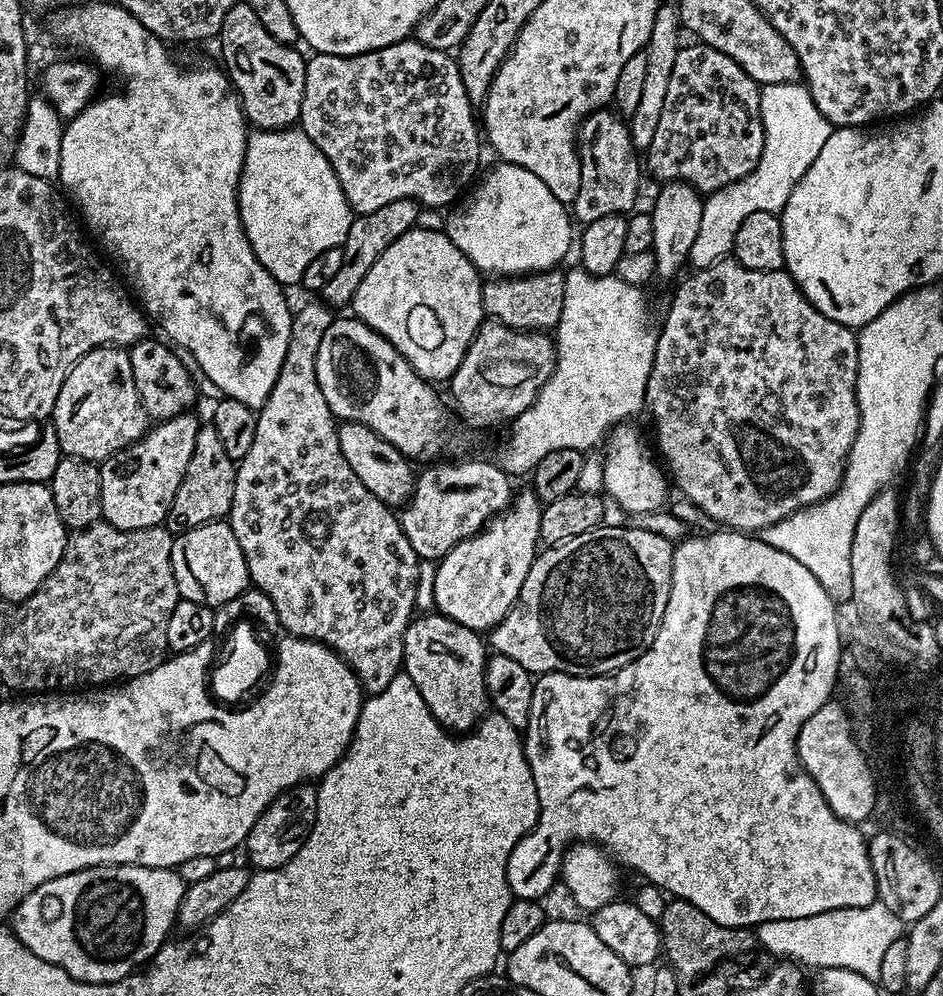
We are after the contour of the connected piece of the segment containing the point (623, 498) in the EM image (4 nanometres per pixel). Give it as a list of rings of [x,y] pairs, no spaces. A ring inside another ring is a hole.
[[[632,422],[618,424],[606,436],[608,454],[603,457],[603,491],[608,492],[609,501],[612,499],[618,507],[625,508],[628,514],[658,511],[665,507],[669,499],[670,480],[661,461],[654,455],[650,444],[648,449],[647,442],[640,437],[640,432],[634,424]]]

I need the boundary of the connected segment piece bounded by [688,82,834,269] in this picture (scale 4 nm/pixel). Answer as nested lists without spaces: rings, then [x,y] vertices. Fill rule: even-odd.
[[[800,82],[763,85],[760,113],[764,127],[762,158],[758,158],[758,166],[749,176],[718,189],[704,200],[702,226],[698,226],[698,238],[694,238],[688,255],[693,269],[705,268],[715,260],[727,257],[738,234],[738,226],[742,226],[750,214],[783,209],[800,174],[818,158],[818,150],[826,146],[826,138],[830,138],[834,130],[818,110],[807,87]]]

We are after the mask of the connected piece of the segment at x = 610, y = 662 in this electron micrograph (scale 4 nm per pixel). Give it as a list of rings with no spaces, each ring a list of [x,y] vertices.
[[[601,526],[587,532],[578,534],[578,538],[570,538],[561,544],[553,544],[545,547],[537,555],[535,562],[530,566],[530,574],[526,574],[526,582],[522,582],[520,596],[516,604],[498,622],[498,626],[491,629],[491,651],[495,654],[506,654],[506,658],[514,658],[514,662],[526,666],[526,670],[533,674],[546,672],[565,672],[571,676],[606,676],[610,672],[617,672],[622,666],[634,662],[654,642],[654,634],[658,634],[658,626],[662,626],[662,614],[666,614],[666,602],[670,598],[670,586],[672,585],[672,554],[673,541],[667,540],[650,530],[625,526],[625,528],[608,528]]]

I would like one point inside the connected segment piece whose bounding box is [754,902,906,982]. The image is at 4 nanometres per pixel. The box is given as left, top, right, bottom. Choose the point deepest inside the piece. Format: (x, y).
(856, 939)

